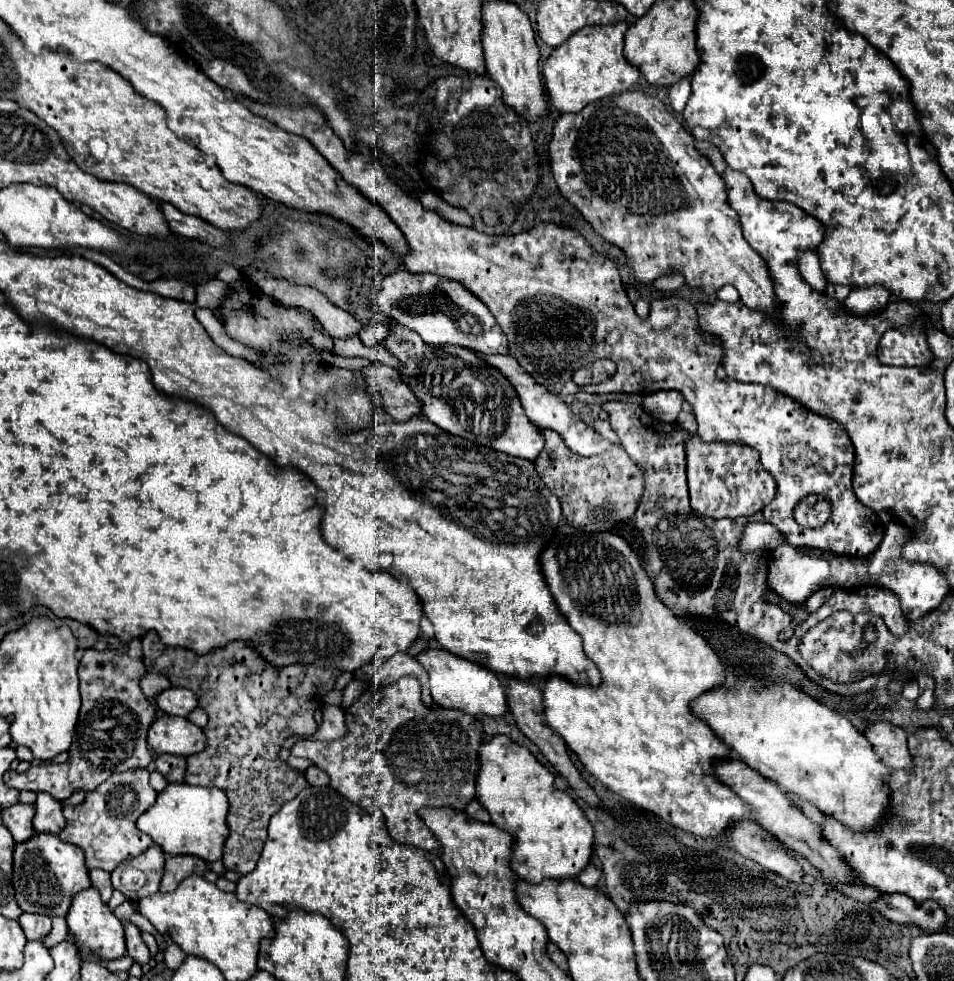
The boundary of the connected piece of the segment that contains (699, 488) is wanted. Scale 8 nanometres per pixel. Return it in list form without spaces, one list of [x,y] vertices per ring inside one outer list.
[[[690,436],[686,446],[686,474],[690,488],[690,504],[704,516],[710,518],[738,518],[754,516],[766,504],[772,502],[776,494],[774,476],[764,470],[760,456],[754,448],[744,442],[704,442],[698,436]]]

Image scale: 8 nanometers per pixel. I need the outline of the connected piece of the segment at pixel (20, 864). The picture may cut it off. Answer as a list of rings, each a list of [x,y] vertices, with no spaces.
[[[34,834],[28,842],[16,844],[14,850],[14,890],[18,906],[24,912],[44,914],[44,916],[66,916],[72,898],[90,888],[88,868],[84,860],[84,850],[78,846],[62,842],[52,834]]]

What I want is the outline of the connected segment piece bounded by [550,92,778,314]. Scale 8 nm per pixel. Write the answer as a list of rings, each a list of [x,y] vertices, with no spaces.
[[[634,92],[604,98],[588,104],[580,114],[564,114],[554,124],[552,172],[562,196],[590,222],[590,226],[610,244],[618,246],[630,260],[634,276],[642,282],[672,272],[680,272],[690,290],[716,294],[724,284],[734,284],[740,300],[752,310],[776,314],[772,278],[764,270],[764,260],[744,242],[740,220],[724,198],[724,182],[714,166],[694,148],[694,138],[666,112],[658,98]]]

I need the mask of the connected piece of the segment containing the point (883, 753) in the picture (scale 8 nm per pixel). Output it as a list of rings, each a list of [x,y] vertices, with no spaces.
[[[868,724],[864,730],[866,738],[872,742],[876,754],[880,754],[882,762],[888,768],[910,768],[912,756],[906,744],[906,730],[894,724]]]

